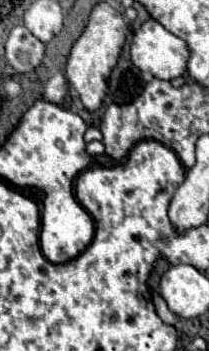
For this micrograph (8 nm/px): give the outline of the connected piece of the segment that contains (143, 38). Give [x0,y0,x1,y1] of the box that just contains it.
[130,19,190,81]

